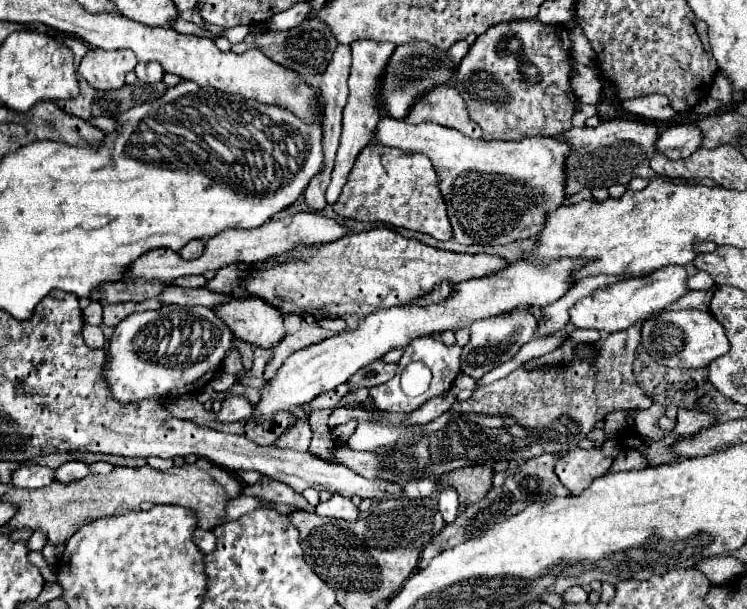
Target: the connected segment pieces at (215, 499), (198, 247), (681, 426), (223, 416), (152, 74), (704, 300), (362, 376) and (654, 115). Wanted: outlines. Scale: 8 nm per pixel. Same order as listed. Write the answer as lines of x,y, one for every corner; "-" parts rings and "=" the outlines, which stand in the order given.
198,459
194,465
180,465
166,471
144,467
114,467
108,475
86,475
84,479
68,485
52,481
40,489
8,489
2,501
10,501
18,507
16,517
10,521
14,529
40,529
48,535
48,541
58,545
66,543
82,525
92,523
104,515
120,515
136,509
142,501
158,505
180,505
196,513
196,525
200,529
214,529
224,517
226,503
240,495
240,481
230,473
212,465
206,459
=
200,239
190,241
188,245
184,245
184,249
180,249
180,255
184,259
196,259
196,257
200,257
200,253
204,253
204,241
200,241
=
678,409
678,423
676,423
676,433
680,435
692,435
698,433
700,429
710,429
714,425
714,415
700,411
700,409
=
232,395
222,401
222,409
220,413
216,413
216,419
220,423
232,423
238,419
248,419
252,417
252,413
254,413
254,407
244,395
=
156,61
138,63
134,71
136,71
138,79
144,83
158,83
158,81
162,81
162,75
164,75
164,69
160,69
160,65
=
714,287
708,291
688,291
686,295
682,295
680,299
676,299
674,303
670,303
666,307
668,309
698,309
698,311
710,311
710,301
714,295
=
382,359
380,361
374,361
372,365
360,369
350,381
350,389
360,389
360,387
372,387
372,385
380,385
384,381
390,381
396,373
398,365
396,363
384,363
=
648,95
648,97
638,97
638,99
626,99
626,101
622,101
622,109
634,117
642,117
648,121
668,121
676,115
668,97
664,97
664,95

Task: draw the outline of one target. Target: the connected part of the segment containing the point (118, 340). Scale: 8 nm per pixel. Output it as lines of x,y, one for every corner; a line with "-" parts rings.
182,307
182,349
148,349
142,341
138,343
138,337
148,337
150,331
164,321
164,317
164,311
144,311
134,313
116,325
104,363
104,377
116,401
136,403
146,397
158,399
190,395
196,387
214,379
222,367
222,361
234,349
232,331
208,307

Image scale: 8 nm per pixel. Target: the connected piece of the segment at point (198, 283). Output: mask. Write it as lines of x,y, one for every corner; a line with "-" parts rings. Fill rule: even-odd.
192,275
192,277
180,277
174,281
180,287
204,287
206,285
206,277
202,275

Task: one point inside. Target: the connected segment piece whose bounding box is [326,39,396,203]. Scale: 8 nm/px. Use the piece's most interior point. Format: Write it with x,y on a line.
360,115

